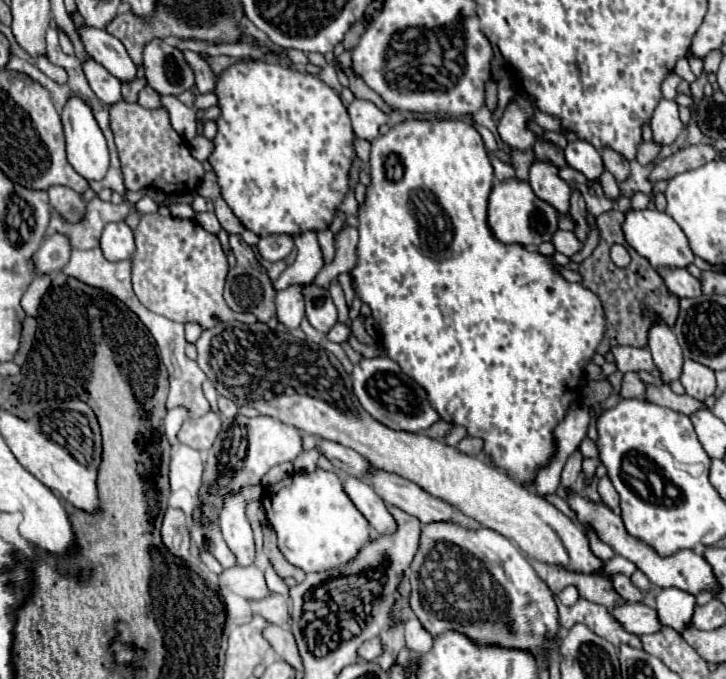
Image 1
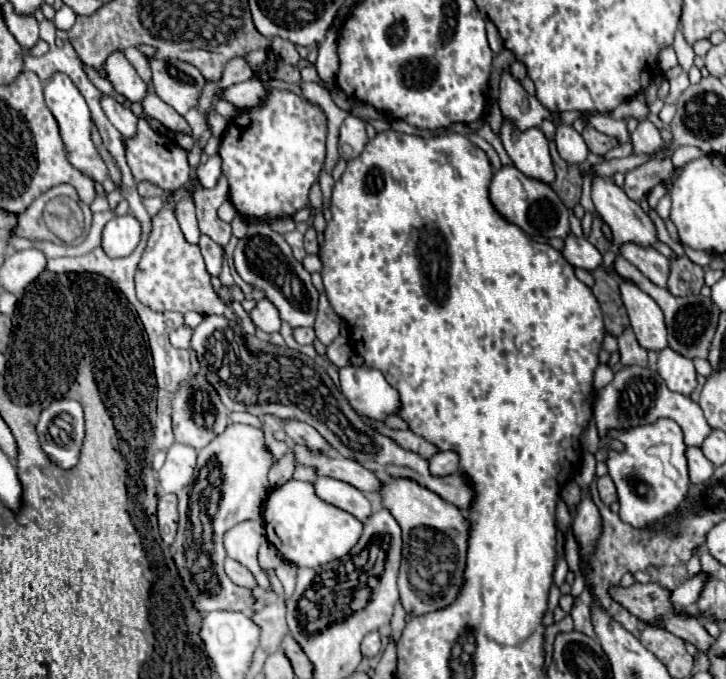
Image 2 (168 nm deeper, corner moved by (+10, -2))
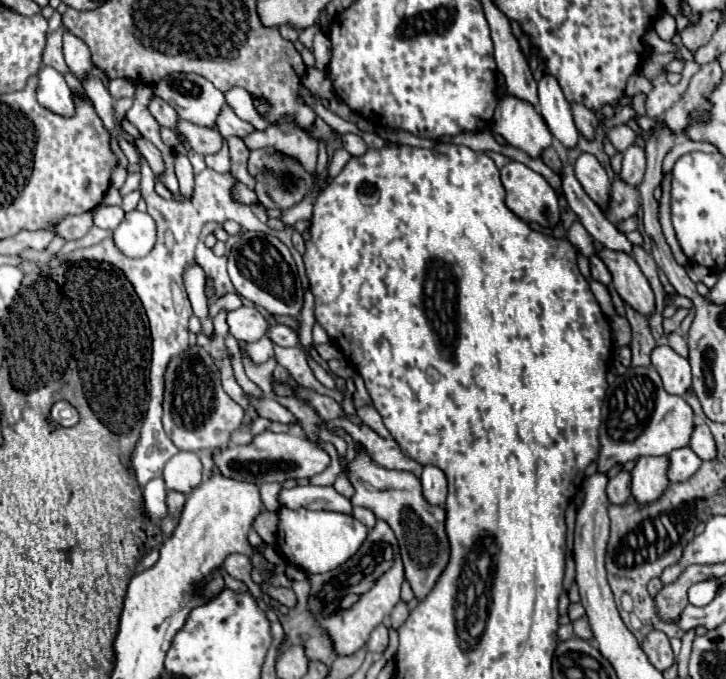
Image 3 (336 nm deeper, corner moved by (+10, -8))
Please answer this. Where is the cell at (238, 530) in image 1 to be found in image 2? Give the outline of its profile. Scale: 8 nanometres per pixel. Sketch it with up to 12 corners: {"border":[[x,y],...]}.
{"border":[[247,520],[224,534],[226,554],[264,582],[256,552],[266,539],[262,520]]}

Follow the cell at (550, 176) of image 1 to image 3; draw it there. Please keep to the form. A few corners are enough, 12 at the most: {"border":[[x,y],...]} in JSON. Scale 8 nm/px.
{"border":[[516,96],[500,100],[492,128],[538,158],[552,142],[544,118]]}

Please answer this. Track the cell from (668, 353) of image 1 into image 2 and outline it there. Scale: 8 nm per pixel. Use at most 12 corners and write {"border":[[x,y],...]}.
{"border":[[634,282],[620,286],[644,350],[668,346],[664,314]]}

